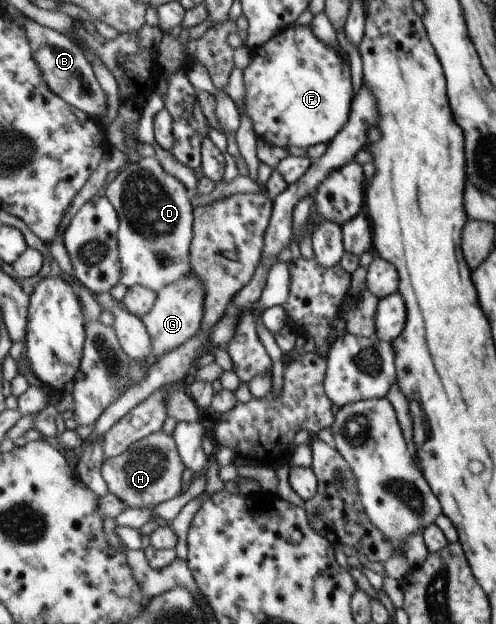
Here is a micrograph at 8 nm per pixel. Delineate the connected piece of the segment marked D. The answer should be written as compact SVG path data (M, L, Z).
M155 156L129 164L110 182L107 195L119 210L123 225L120 228L120 257L123 263L122 283L128 288L144 285L158 294L164 287L182 281L192 273L192 239L194 239L194 207L186 185L162 167Z

